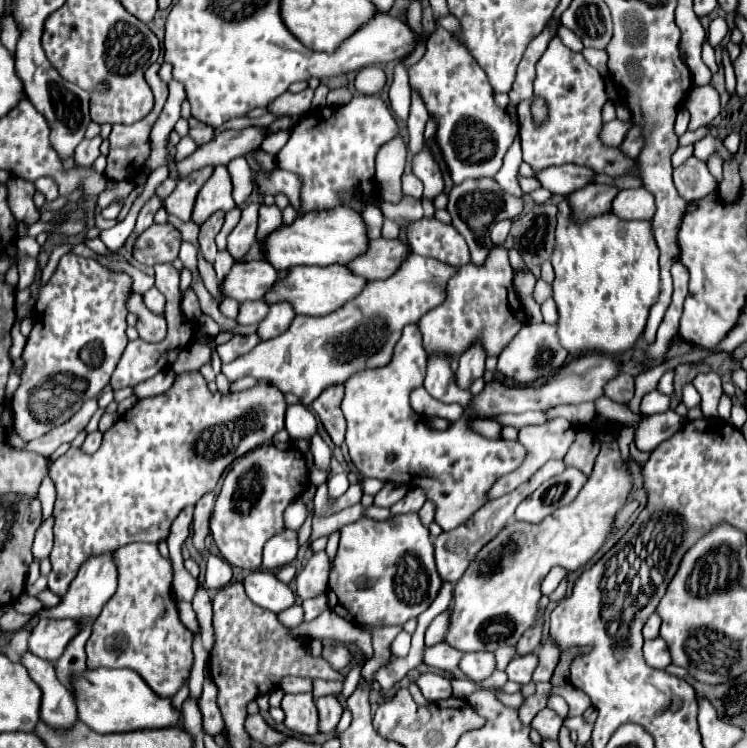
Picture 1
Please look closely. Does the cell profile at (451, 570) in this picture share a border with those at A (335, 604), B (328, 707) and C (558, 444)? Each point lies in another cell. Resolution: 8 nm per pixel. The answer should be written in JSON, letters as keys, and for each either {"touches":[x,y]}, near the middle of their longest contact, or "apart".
{"A":{"touches":[434,561]},"B":"apart","C":{"touches":[527,479]}}

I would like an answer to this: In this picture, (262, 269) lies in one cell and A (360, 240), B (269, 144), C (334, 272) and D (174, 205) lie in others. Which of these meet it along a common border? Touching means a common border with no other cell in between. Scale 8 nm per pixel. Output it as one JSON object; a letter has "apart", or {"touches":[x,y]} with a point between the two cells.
{"A":{"touches":[271,265]},"B":"apart","C":{"touches":[269,289]},"D":"apart"}

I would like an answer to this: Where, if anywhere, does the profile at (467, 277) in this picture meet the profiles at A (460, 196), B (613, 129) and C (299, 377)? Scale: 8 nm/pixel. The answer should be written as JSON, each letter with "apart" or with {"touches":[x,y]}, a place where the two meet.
{"A":{"touches":[486,259]},"B":"apart","C":{"touches":[444,298]}}

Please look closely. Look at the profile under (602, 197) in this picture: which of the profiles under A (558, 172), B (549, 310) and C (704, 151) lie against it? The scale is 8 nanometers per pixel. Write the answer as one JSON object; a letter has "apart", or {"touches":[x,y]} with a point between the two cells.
{"A":{"touches":[578,188]},"B":"apart","C":"apart"}

